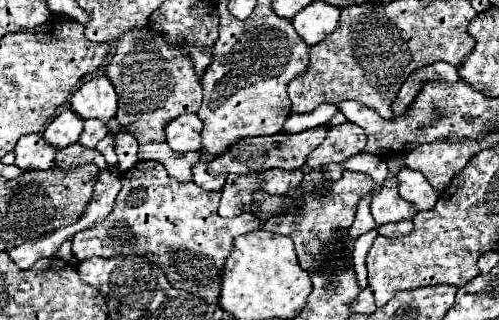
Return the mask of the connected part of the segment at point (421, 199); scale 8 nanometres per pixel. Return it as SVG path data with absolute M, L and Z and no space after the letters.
M402 166L396 172L396 180L398 180L398 194L408 202L414 202L416 210L428 210L438 200L436 190L418 170Z

